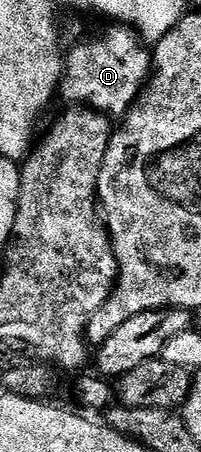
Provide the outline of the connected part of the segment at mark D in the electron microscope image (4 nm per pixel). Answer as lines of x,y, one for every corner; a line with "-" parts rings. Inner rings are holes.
112,26
109,32
92,36
67,49
58,96
61,101
69,100
69,105
91,108
109,117
120,118
141,99
152,69
152,53
139,35
127,26

